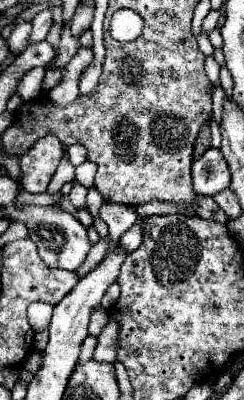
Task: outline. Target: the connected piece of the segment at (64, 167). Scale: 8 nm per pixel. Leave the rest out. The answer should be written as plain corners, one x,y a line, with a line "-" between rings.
64,155
62,161
60,161
60,165
58,165
58,169
56,169
56,173
54,173
54,177
52,177
52,181
50,181
50,185
48,185
48,189
46,189
46,193
50,193
50,195
60,193
62,185
64,185
66,181
72,181
72,179
74,179
74,165
72,165
70,159

